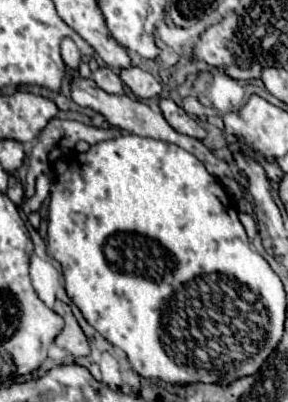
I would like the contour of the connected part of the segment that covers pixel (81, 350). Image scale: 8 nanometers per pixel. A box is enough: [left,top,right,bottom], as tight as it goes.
[53,301,89,357]

